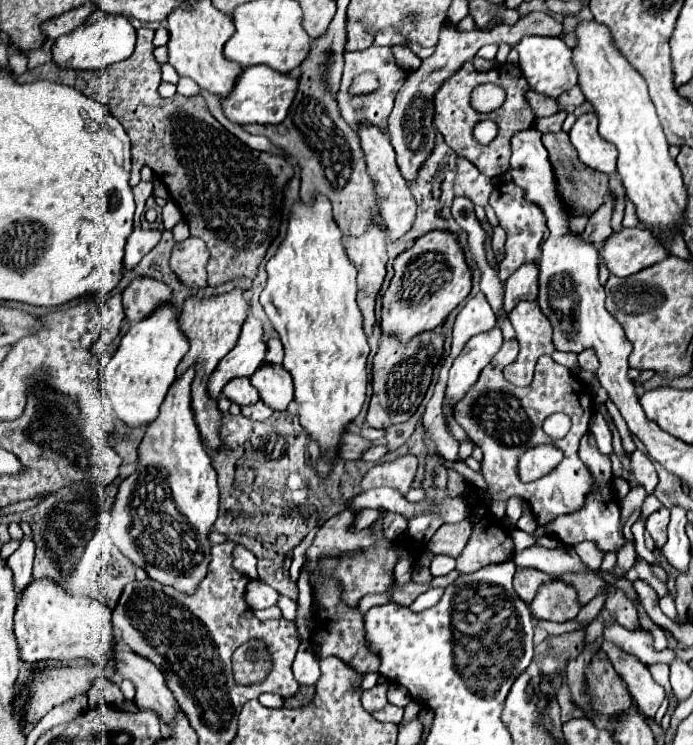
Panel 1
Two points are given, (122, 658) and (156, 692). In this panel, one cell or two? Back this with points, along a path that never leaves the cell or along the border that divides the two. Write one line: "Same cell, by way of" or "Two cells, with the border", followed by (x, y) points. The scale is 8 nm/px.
Same cell, by way of (138, 669)

